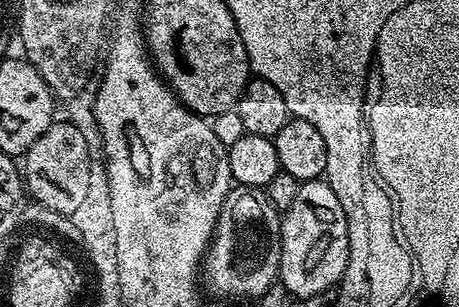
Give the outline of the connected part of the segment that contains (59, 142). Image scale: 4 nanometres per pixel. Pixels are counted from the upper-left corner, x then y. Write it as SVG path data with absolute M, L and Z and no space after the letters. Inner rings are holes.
M55 120L51 126L30 145L22 156L22 183L33 195L32 199L59 215L70 217L85 194L90 180L92 156L83 131L68 121Z

